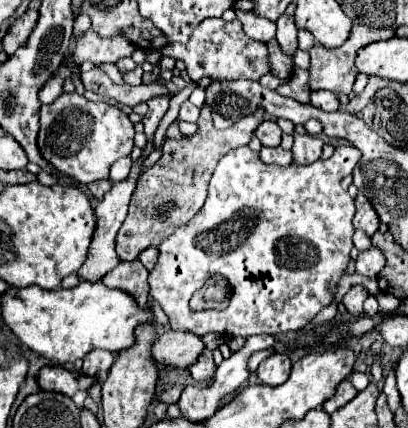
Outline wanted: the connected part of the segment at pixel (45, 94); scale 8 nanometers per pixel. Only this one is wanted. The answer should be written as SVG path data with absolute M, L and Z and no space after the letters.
M73 51L63 57L59 69L53 73L53 77L51 77L51 79L43 85L43 89L39 91L39 101L41 101L41 103L53 103L53 101L63 93L63 85L65 85L67 79L73 83L77 93L80 95L84 94L85 89L81 82L81 71L73 71L73 69L69 67L69 63L79 69L79 65L77 65L77 61L75 61L75 57L73 57Z

